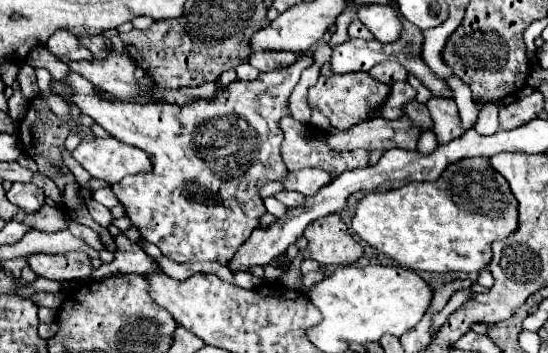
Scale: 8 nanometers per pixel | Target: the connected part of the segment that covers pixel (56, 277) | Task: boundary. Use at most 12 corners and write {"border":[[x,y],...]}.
{"border":[[83,251],[37,253],[27,263],[53,281],[83,279],[91,271]]}

